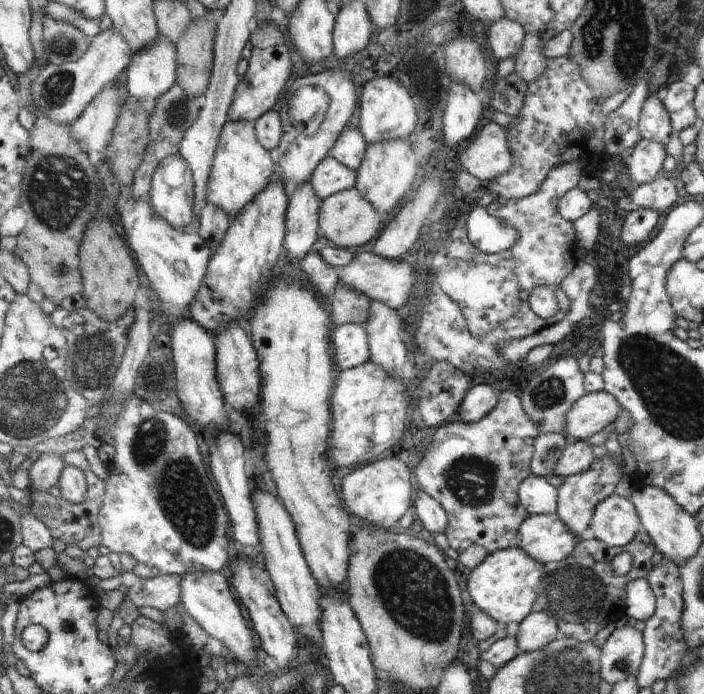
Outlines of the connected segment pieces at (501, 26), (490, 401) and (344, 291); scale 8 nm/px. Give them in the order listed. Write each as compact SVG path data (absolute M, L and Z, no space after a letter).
M507 16L489 26L490 49L497 61L517 56L523 48L525 37L525 27Z
M481 383L474 384L466 394L461 404L458 414L465 422L479 422L483 420L489 412L495 410L501 388L495 385Z
M341 280L329 300L335 327L345 324L365 324L369 320L371 301L368 296L345 286Z

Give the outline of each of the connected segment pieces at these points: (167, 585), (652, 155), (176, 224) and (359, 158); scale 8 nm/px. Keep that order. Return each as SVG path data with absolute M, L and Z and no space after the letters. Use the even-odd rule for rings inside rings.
M123 573L122 576L125 578L125 584L129 586L126 590L129 599L131 599L138 607L149 606L164 612L165 610L169 610L169 608L177 607L181 603L181 596L183 596L183 576L177 574L160 574L150 579L138 578L134 573Z
M639 139L627 158L627 176L635 184L643 185L653 181L655 174L661 170L661 160L665 150L659 142L651 139Z
M181 152L173 154L173 156L167 156L161 164L158 164L152 180L149 201L153 210L178 231L195 222L197 216L195 216L194 174Z
M359 128L347 129L335 143L330 156L358 171L366 158L367 148L369 144Z

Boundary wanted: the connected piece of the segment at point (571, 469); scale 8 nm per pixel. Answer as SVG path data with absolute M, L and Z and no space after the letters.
M577 441L563 449L561 457L553 467L553 475L563 479L569 478L574 474L589 470L595 460L598 460L593 452L593 445L585 441Z

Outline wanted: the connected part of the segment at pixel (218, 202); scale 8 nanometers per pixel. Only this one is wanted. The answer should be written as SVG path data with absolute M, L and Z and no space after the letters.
M228 120L223 128L221 138L215 153L209 188L207 188L207 203L225 210L231 218L255 200L259 192L263 192L273 174L278 173L278 167L270 151L259 142L256 124L253 120Z

